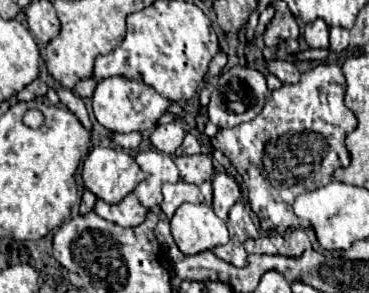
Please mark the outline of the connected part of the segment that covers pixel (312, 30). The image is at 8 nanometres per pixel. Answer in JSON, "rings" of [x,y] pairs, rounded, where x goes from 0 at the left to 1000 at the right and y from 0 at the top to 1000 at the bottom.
{"rings":[[[875,68],[827,82],[821,123],[827,123],[827,143],[837,150],[837,164],[875,164],[875,171],[892,164],[892,96]]]}

